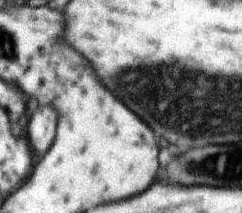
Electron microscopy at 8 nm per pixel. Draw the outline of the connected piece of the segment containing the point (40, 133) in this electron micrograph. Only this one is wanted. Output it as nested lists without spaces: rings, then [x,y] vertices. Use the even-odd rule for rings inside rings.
[[[51,104],[44,107],[32,107],[30,114],[29,120],[33,118],[33,132],[31,132],[31,124],[29,124],[29,138],[31,138],[35,152],[39,156],[43,156],[53,146],[59,116],[57,116],[57,110],[53,110]]]

